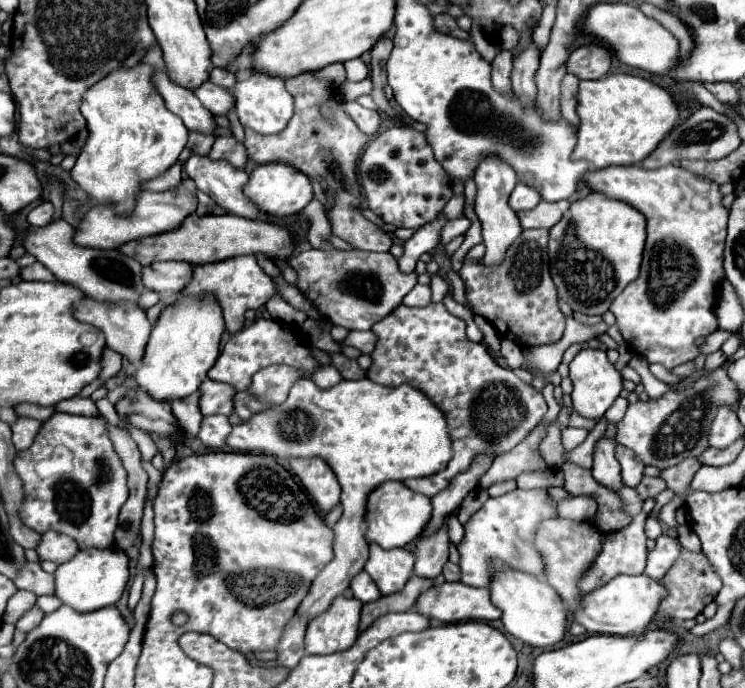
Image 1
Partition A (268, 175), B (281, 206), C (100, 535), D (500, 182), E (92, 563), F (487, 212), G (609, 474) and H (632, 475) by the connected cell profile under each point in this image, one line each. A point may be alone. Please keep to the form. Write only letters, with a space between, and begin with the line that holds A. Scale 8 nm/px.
A B
C
D F
E
G
H

